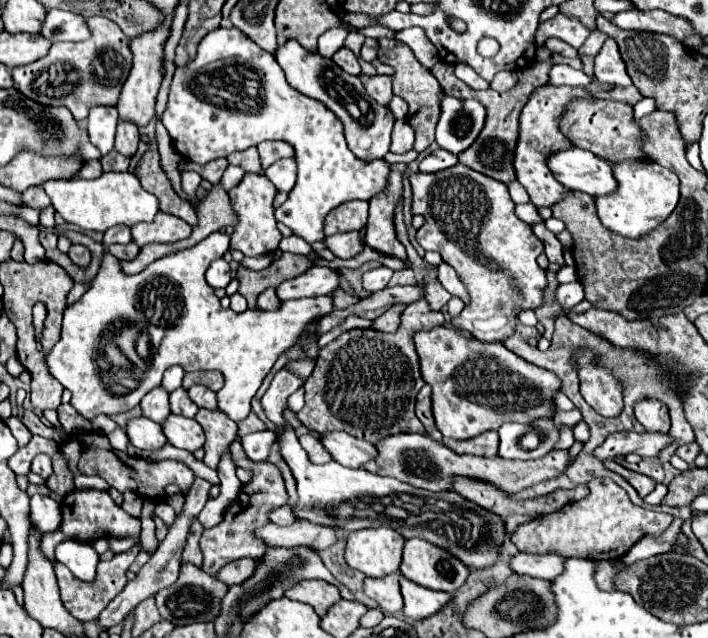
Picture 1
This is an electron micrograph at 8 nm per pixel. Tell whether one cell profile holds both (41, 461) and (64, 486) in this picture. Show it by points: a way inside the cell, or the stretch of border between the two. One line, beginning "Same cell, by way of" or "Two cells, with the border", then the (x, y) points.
Two cells, with the border (46, 480), (49, 477), (51, 477), (53, 473), (51, 457)

